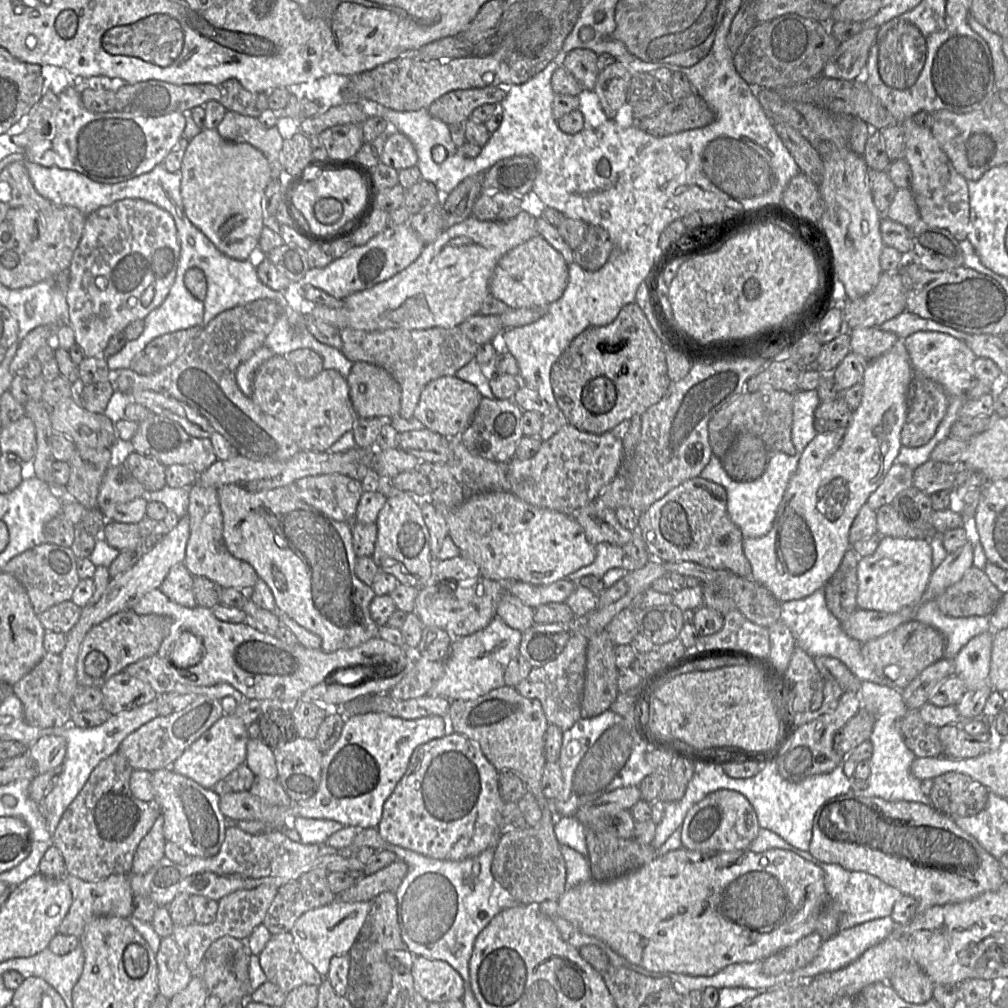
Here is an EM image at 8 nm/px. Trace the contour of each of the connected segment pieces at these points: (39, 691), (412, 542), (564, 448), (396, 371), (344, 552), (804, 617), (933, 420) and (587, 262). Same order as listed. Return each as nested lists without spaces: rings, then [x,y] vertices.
[[[46,652],[29,673],[12,685],[14,693],[23,705],[24,718],[29,725],[49,728],[71,724],[71,715],[74,711],[72,702],[58,692],[60,670],[60,655]]]
[[[394,491],[387,496],[384,506],[380,510],[377,520],[377,539],[372,559],[379,570],[396,577],[400,584],[422,588],[433,581],[434,560],[430,552],[430,537],[423,520],[420,501],[411,494],[403,491]]]
[[[567,423],[563,427],[561,427],[553,436],[549,439],[542,441],[540,447],[536,454],[529,459],[520,460],[516,457],[512,458],[507,463],[507,480],[510,485],[510,492],[514,494],[516,497],[521,499],[522,501],[531,504],[535,507],[540,508],[547,508],[551,509],[566,515],[571,515],[571,513],[576,510],[577,508],[581,508],[590,502],[594,501],[598,495],[604,490],[604,488],[613,480],[616,476],[620,464],[623,459],[623,446],[622,446],[622,439],[615,437],[611,431],[604,432],[602,434],[594,434],[590,432],[584,432],[578,430],[573,425]]]
[[[353,328],[339,329],[343,346],[341,352],[351,362],[368,362],[385,369],[401,387],[400,416],[405,419],[413,417],[423,388],[432,380],[444,376],[454,376],[456,372],[475,359],[477,347],[459,328],[429,328],[420,330],[385,329],[363,331]]]
[[[227,484],[217,488],[217,495],[228,551],[253,567],[271,590],[276,610],[320,637],[323,652],[351,649],[378,637],[379,626],[370,615],[370,603],[376,594],[355,573],[358,557],[353,549],[352,523],[329,518],[291,494],[286,486],[251,492],[239,485]]]
[[[824,587],[817,589],[805,598],[782,602],[780,619],[790,629],[795,640],[795,647],[801,648],[811,657],[831,656],[837,658],[861,682],[869,681],[880,684],[880,678],[866,663],[862,654],[863,643],[848,636],[841,626],[841,621],[828,609]]]
[[[914,372],[908,393],[907,416],[901,431],[902,445],[916,448],[927,444],[936,433],[947,412],[948,405],[949,397],[939,383]]]
[[[588,224],[583,242],[573,251],[574,262],[584,270],[597,271],[607,262],[612,248],[609,233],[598,225]]]

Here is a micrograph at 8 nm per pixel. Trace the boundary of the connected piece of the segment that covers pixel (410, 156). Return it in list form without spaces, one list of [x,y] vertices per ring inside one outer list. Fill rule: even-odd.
[[[390,129],[380,162],[399,171],[417,165],[418,156],[406,135]]]

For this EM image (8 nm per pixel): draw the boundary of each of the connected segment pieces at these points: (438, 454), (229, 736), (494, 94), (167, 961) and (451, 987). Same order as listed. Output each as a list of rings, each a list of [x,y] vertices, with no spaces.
[[[423,429],[399,433],[398,448],[417,457],[421,462],[445,463],[449,458],[450,439]]]
[[[224,714],[174,761],[171,768],[202,787],[213,789],[219,780],[245,764],[249,738],[247,725],[234,714]]]
[[[498,86],[455,90],[434,101],[428,110],[447,125],[466,122],[474,109],[484,104],[499,104],[506,94],[507,88]]]
[[[172,936],[161,938],[155,955],[159,994],[170,999],[188,985],[194,974],[187,967]]]
[[[415,956],[411,967],[415,990],[431,1002],[462,999],[464,982],[446,961]]]

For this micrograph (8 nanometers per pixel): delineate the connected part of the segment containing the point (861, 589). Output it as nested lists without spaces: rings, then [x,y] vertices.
[[[881,537],[872,555],[859,558],[857,607],[888,613],[897,612],[921,598],[932,572],[932,548],[928,539]]]

